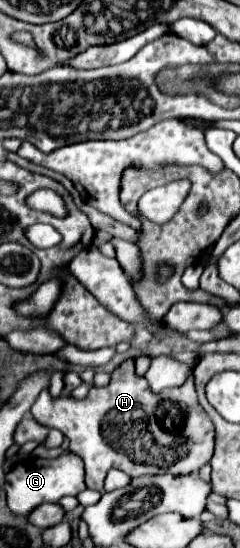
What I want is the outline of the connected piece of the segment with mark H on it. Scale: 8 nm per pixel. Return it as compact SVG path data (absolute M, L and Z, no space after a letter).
M116 367L112 373L112 381L106 387L92 387L88 397L76 401L72 397L52 399L48 389L40 393L36 403L30 409L32 417L48 429L60 429L70 439L70 451L80 455L86 463L86 485L90 489L104 489L104 477L108 469L116 467L130 477L142 475L188 475L196 473L202 465L206 465L214 453L214 425L206 411L200 407L194 381L188 379L186 385L176 389L164 389L162 393L152 393L148 381L138 377L132 367Z

